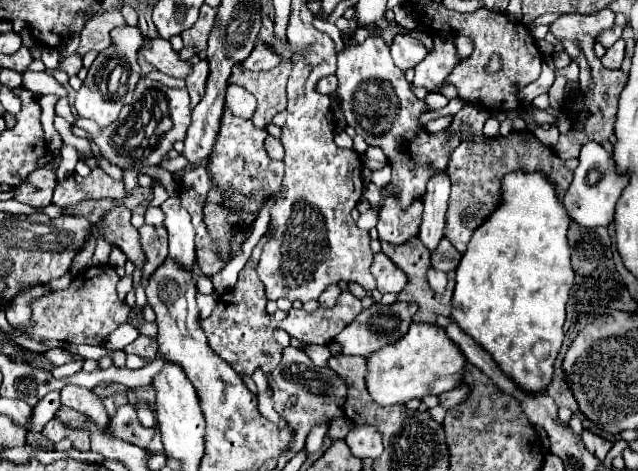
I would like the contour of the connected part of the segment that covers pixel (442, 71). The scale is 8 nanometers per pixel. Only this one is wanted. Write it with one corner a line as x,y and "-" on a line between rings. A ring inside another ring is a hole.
434,35
434,51
426,55
422,63
418,63
416,77
412,81
414,87
424,87
428,91
434,91
454,69
454,65
460,63
454,47
454,37
452,35

